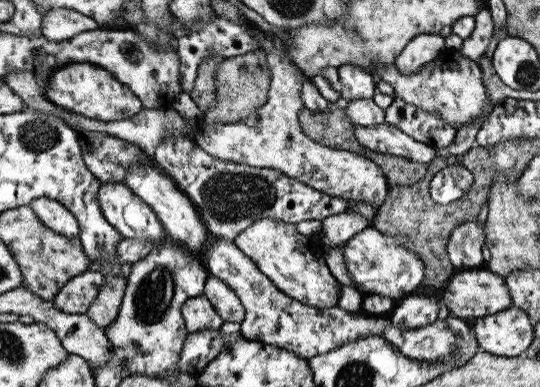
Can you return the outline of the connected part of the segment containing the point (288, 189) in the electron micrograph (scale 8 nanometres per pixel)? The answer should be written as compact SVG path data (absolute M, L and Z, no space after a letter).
M166 139L153 154L152 160L166 171L178 187L193 201L194 207L201 212L206 227L216 238L233 241L242 230L261 219L278 220L286 223L300 223L308 219L322 221L328 216L340 213L359 213L373 226L373 219L379 209L364 203L342 200L302 183L284 172L249 164L236 164L216 159L202 151L192 139Z

